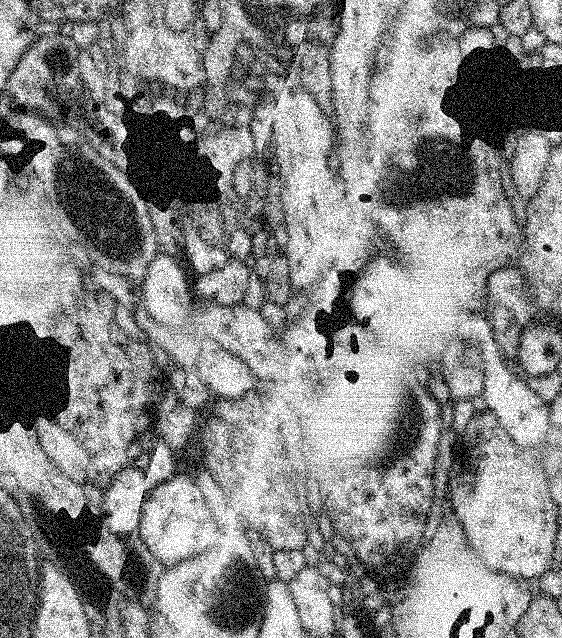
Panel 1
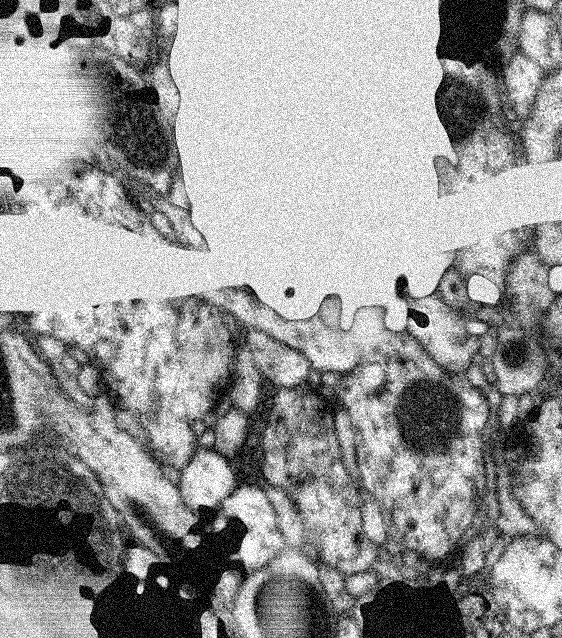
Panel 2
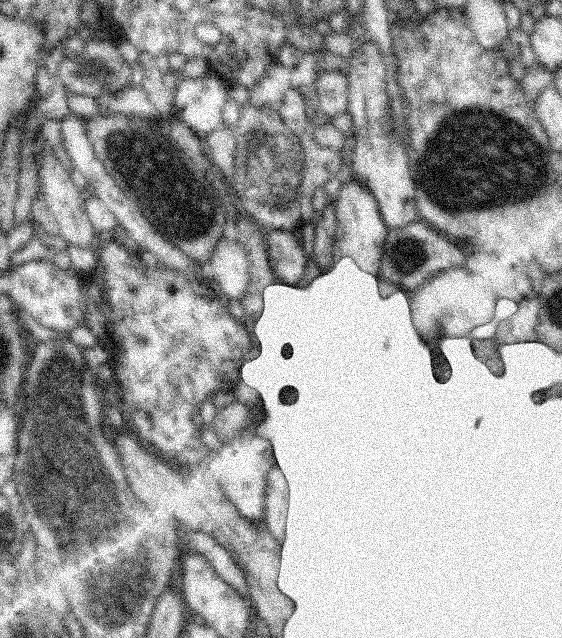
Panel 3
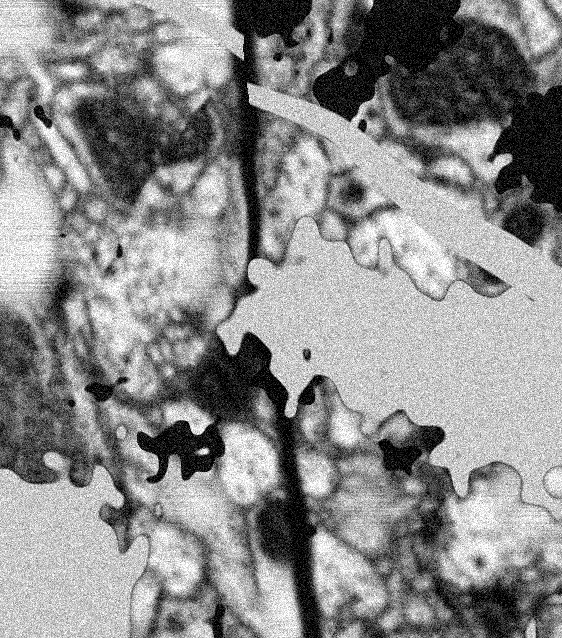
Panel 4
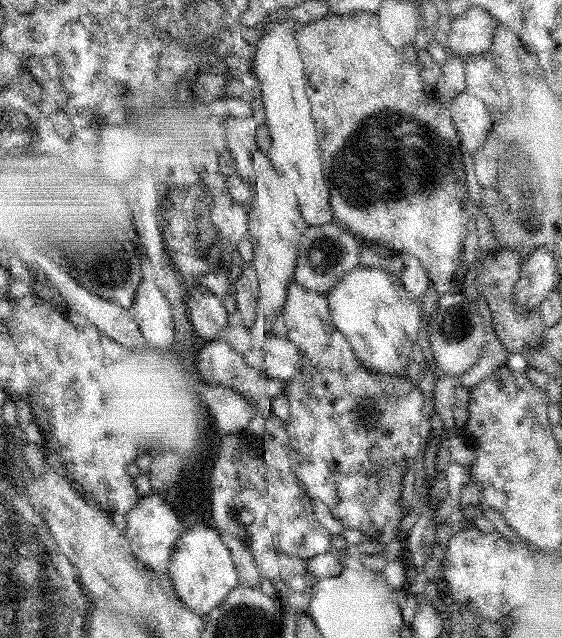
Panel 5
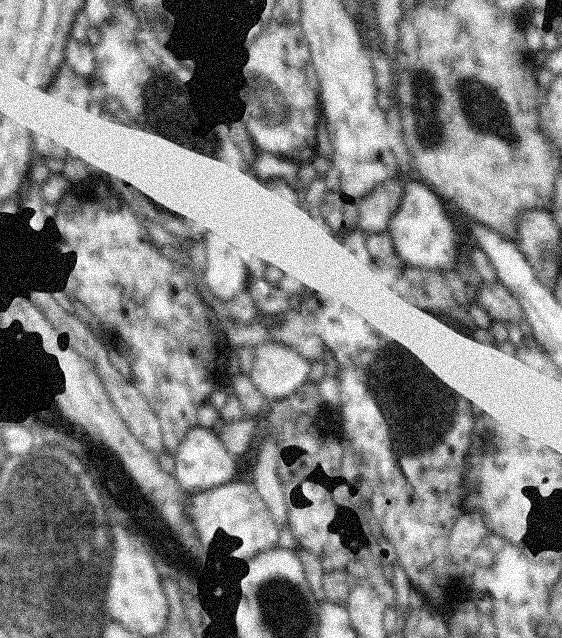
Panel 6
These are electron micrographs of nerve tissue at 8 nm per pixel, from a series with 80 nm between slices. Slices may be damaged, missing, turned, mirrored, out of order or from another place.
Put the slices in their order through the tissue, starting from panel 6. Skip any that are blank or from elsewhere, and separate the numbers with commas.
6, 1, 2, 5, 3, 4

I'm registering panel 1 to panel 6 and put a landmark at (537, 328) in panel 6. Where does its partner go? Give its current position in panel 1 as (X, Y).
(486, 393)

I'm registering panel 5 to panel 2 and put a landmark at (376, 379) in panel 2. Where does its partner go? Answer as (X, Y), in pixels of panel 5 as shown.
(309, 381)

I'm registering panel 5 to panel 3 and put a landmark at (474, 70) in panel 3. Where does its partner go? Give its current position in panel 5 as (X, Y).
(388, 71)

